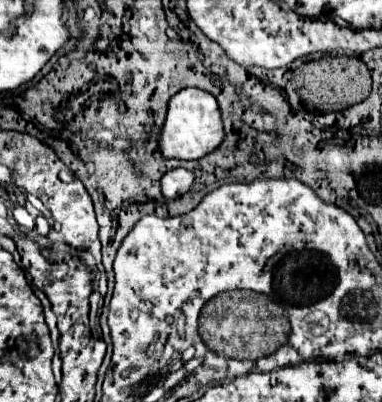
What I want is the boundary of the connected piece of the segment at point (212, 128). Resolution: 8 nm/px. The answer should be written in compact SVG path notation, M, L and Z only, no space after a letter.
M182 89L168 101L168 113L158 137L158 149L166 159L194 161L214 151L222 143L222 137L224 129L216 97L202 89Z

